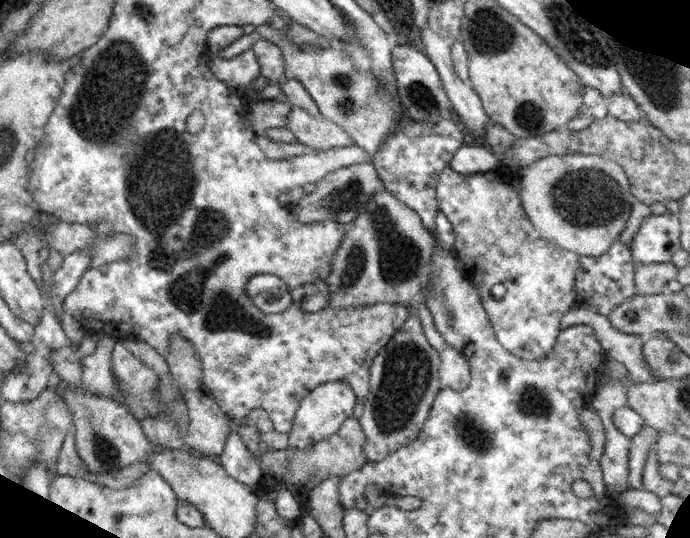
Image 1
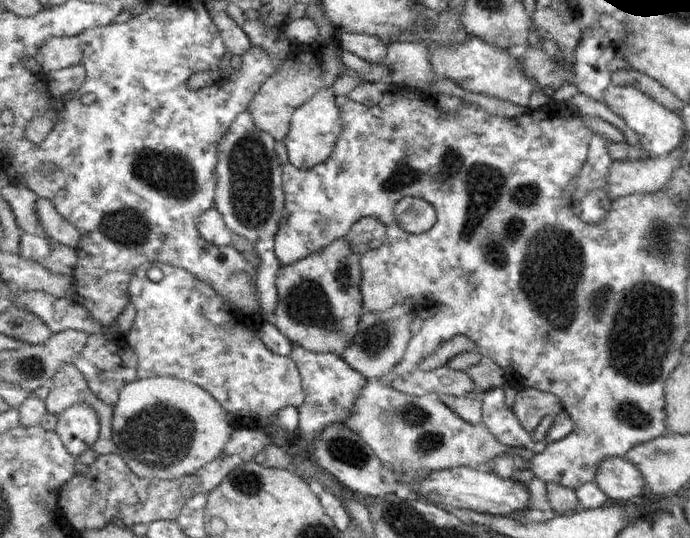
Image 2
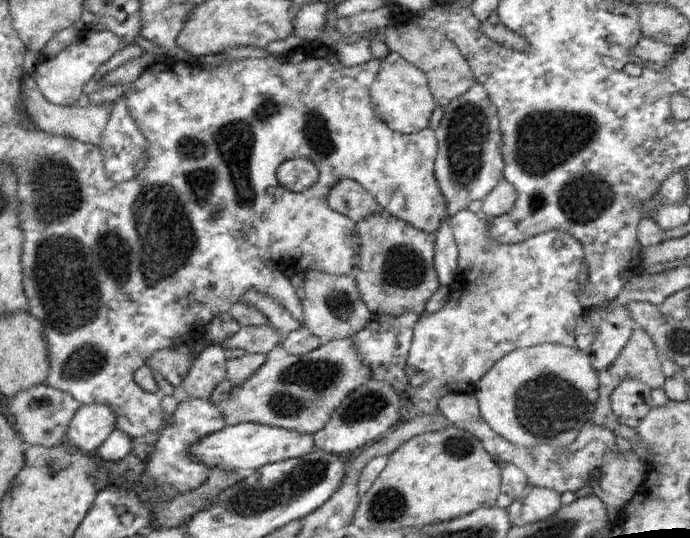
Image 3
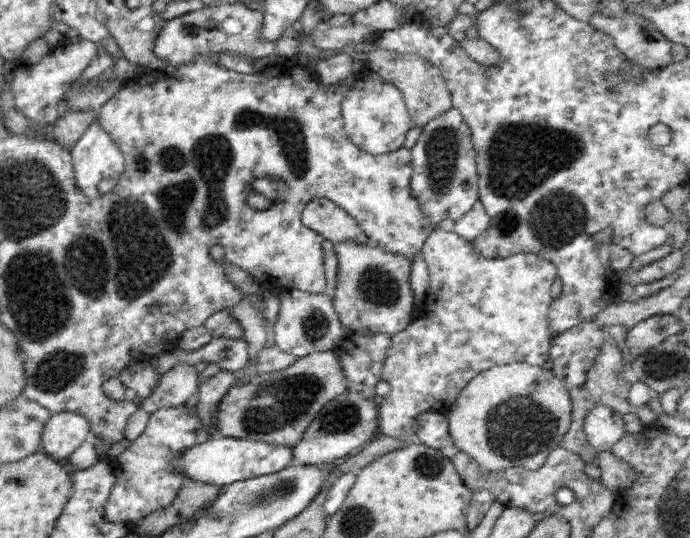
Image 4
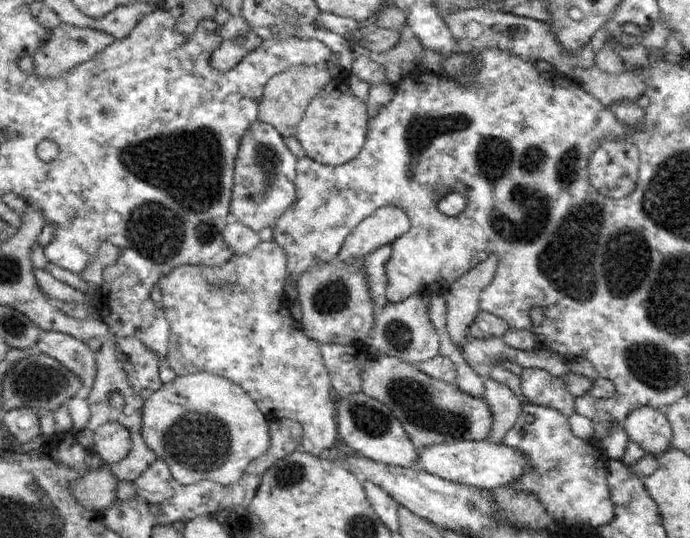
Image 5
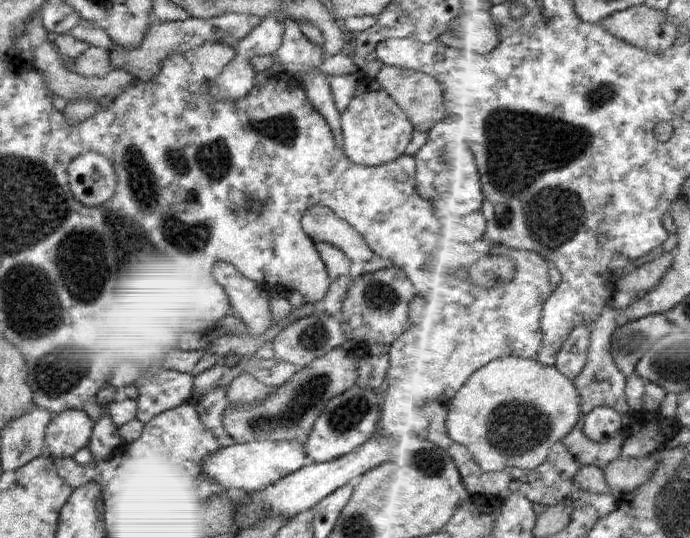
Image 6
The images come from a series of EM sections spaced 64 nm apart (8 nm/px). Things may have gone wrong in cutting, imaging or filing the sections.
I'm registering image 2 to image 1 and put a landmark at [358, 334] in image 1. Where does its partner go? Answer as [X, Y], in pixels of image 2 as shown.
[311, 215]

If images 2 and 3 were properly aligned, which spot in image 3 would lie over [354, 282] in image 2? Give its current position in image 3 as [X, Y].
[359, 242]

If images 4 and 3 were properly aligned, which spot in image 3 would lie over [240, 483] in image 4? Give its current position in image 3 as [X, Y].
[270, 468]

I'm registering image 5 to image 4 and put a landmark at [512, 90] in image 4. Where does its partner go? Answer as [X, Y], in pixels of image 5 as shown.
[194, 101]

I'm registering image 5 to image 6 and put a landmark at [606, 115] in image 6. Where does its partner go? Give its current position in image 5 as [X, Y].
[102, 133]

